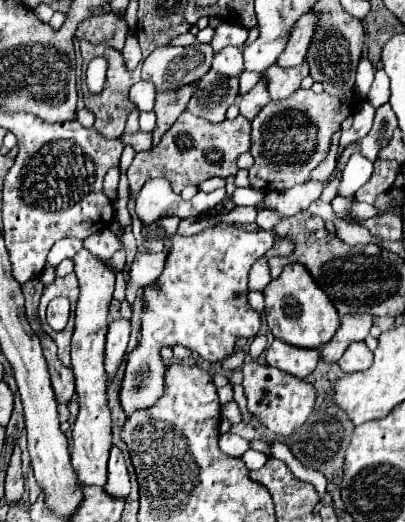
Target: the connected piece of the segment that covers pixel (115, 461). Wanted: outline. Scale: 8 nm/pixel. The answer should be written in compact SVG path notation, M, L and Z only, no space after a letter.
M112 446L110 460L108 460L108 482L106 492L126 498L130 494L130 474L124 462L124 454L118 446Z

